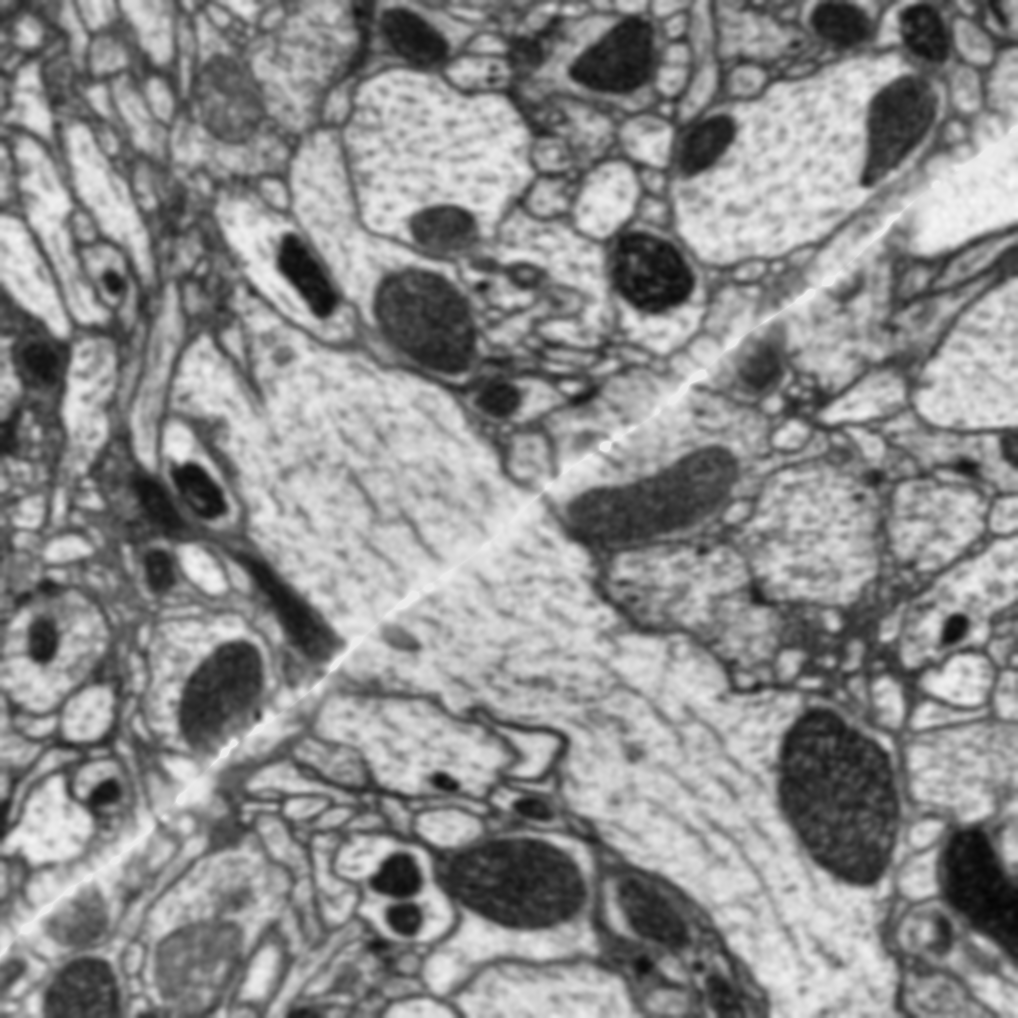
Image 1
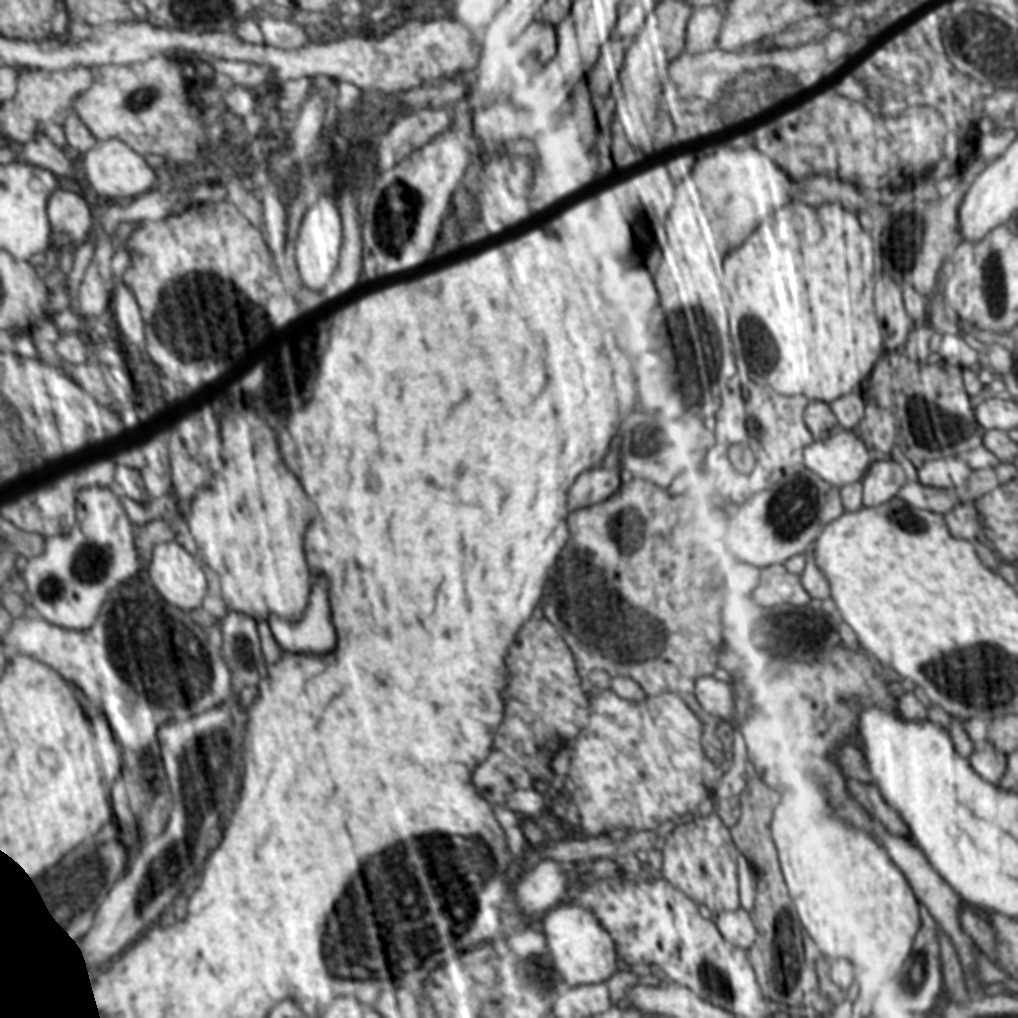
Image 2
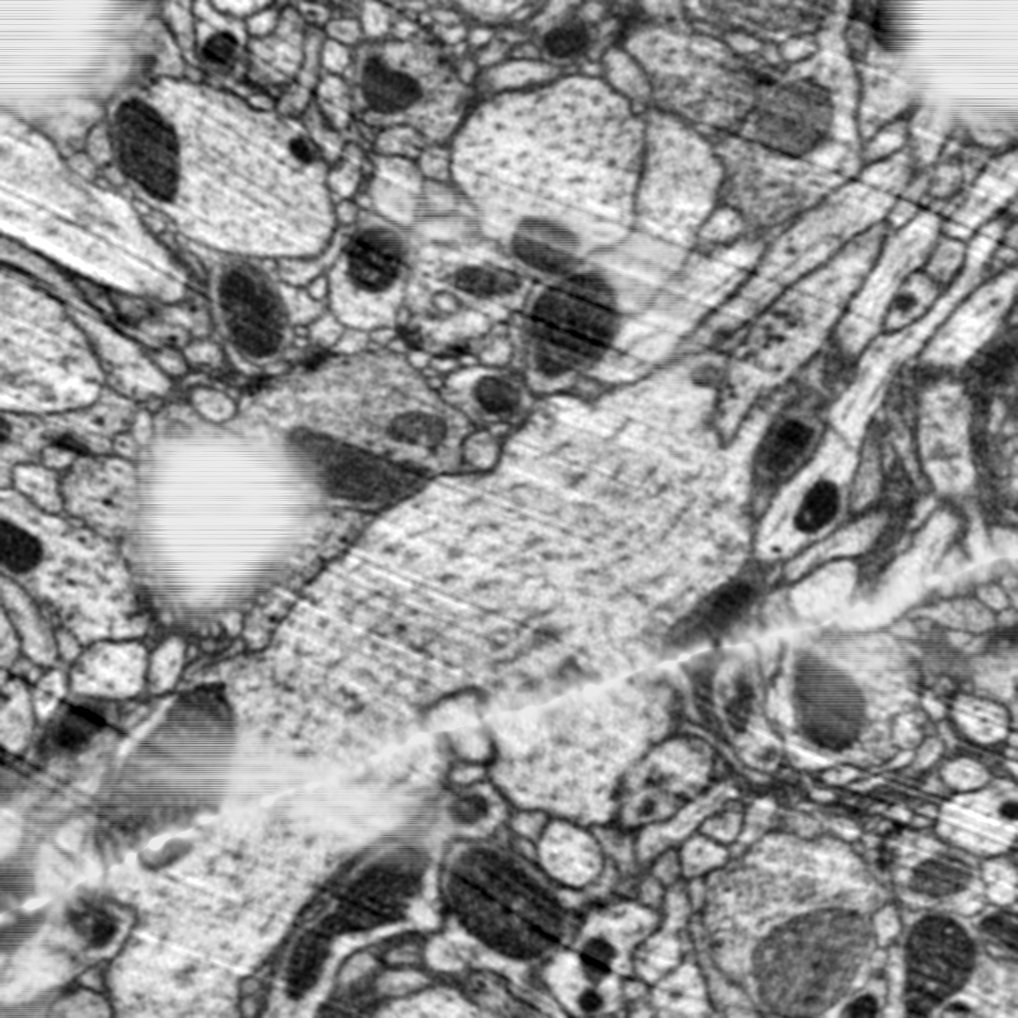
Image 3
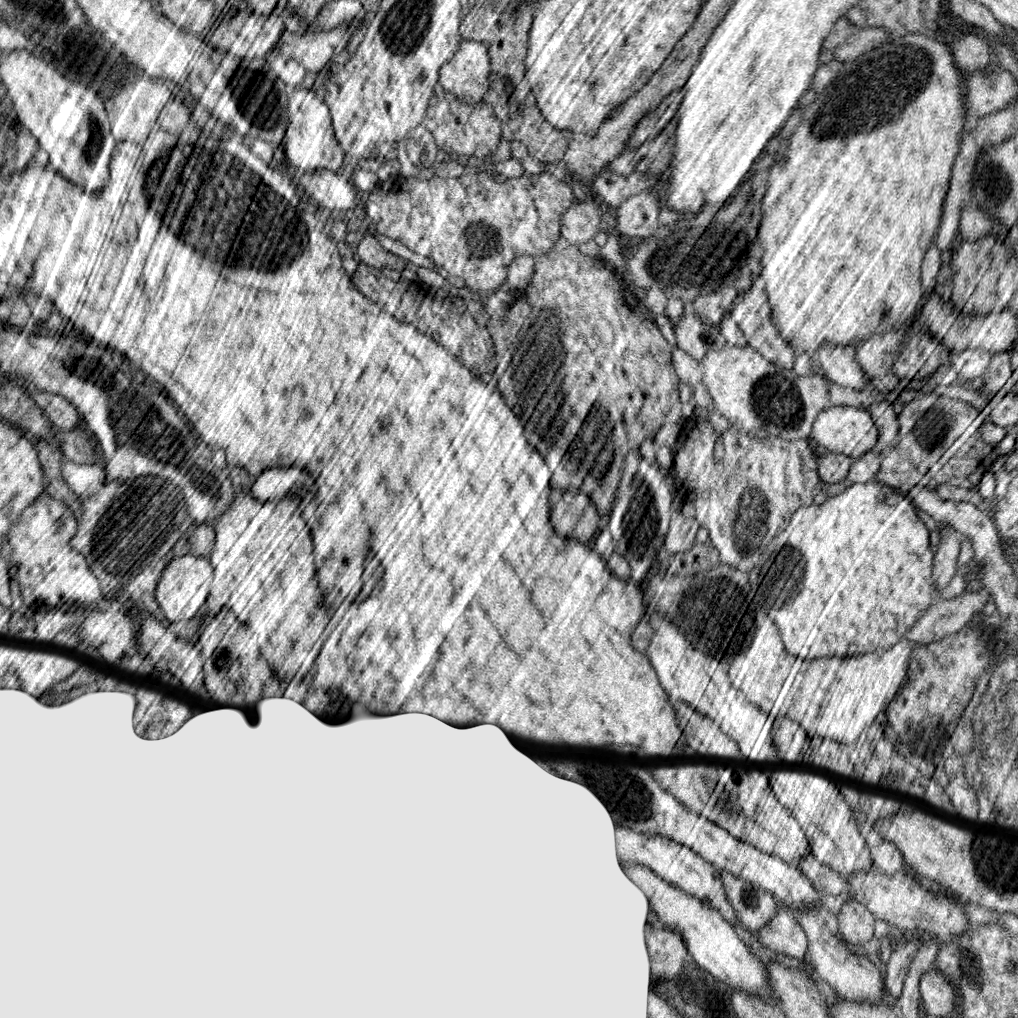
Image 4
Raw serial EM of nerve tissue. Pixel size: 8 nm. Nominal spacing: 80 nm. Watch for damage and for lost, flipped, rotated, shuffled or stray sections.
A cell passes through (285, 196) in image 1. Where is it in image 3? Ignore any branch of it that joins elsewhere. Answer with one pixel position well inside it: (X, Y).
(725, 227)

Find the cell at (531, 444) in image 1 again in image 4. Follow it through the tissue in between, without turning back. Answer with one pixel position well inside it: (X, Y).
(576, 516)

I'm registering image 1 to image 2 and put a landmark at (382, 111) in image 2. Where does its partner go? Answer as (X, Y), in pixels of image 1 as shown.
(118, 464)

